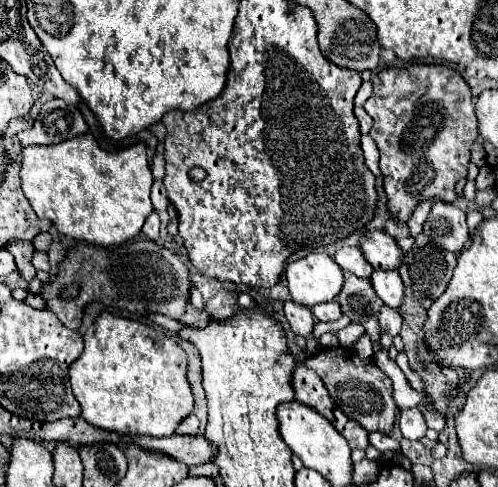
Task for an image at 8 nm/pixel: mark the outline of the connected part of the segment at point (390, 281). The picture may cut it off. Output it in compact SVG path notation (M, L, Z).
M374 271L370 279L378 297L394 311L400 311L404 305L404 283L398 271Z

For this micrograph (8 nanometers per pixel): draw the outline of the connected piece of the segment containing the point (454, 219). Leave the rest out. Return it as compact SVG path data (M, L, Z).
M436 203L424 223L424 235L448 251L460 253L462 245L468 239L466 213L452 203Z

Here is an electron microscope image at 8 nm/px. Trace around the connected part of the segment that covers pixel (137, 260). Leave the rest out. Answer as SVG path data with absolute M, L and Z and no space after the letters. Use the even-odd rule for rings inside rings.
M138 239L124 243L114 249L88 247L78 245L68 253L64 263L60 265L58 281L42 287L42 297L48 309L68 327L80 327L80 313L76 309L84 309L84 303L98 301L116 309L126 309L130 313L162 313L172 319L180 319L186 311L186 303L190 297L192 279L188 275L188 267L166 247L156 245L150 239ZM66 285L78 285L80 291L74 299L62 301L58 291Z

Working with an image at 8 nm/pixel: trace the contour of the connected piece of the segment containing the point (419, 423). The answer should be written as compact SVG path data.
M414 407L414 409L406 409L402 411L402 417L400 417L400 431L406 439L422 439L426 435L426 423L424 423L424 417L422 413Z

